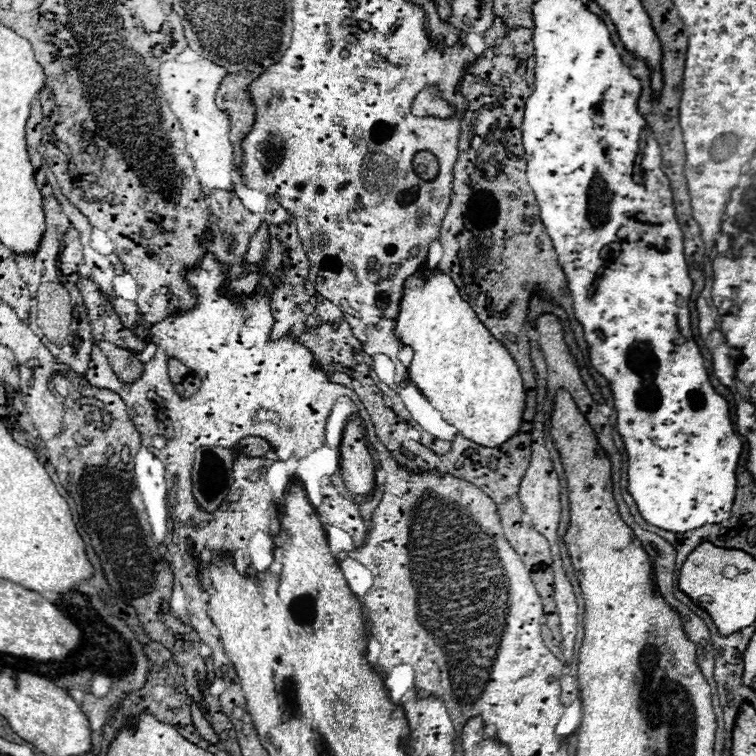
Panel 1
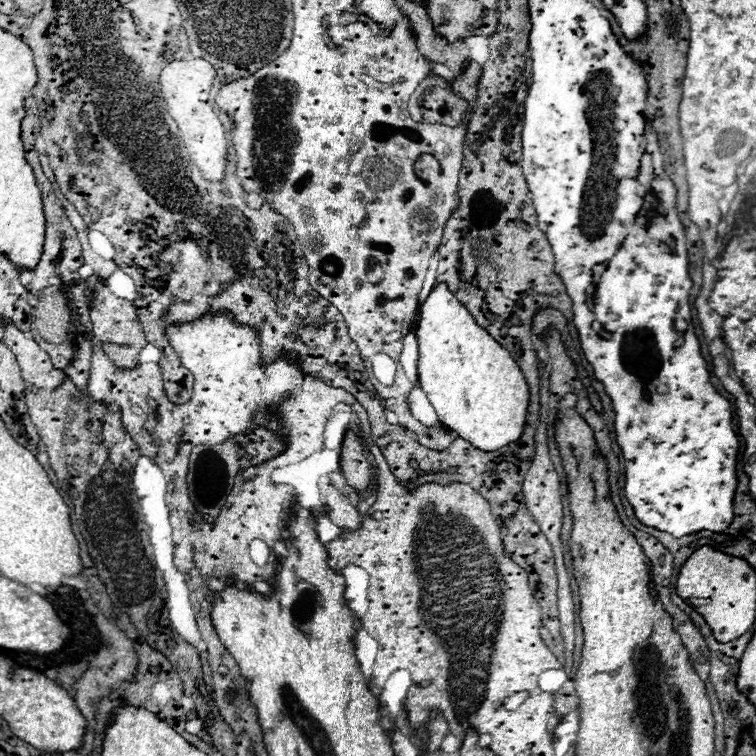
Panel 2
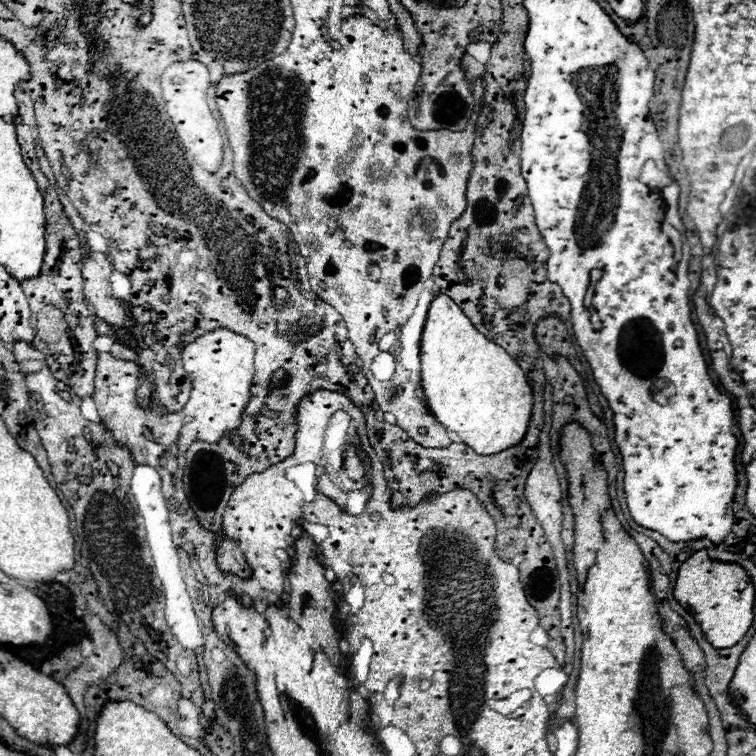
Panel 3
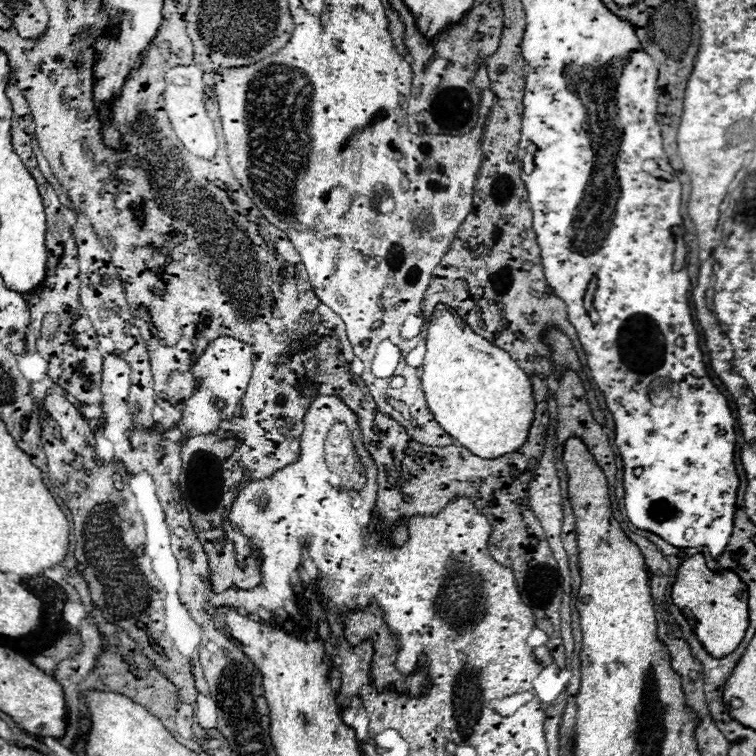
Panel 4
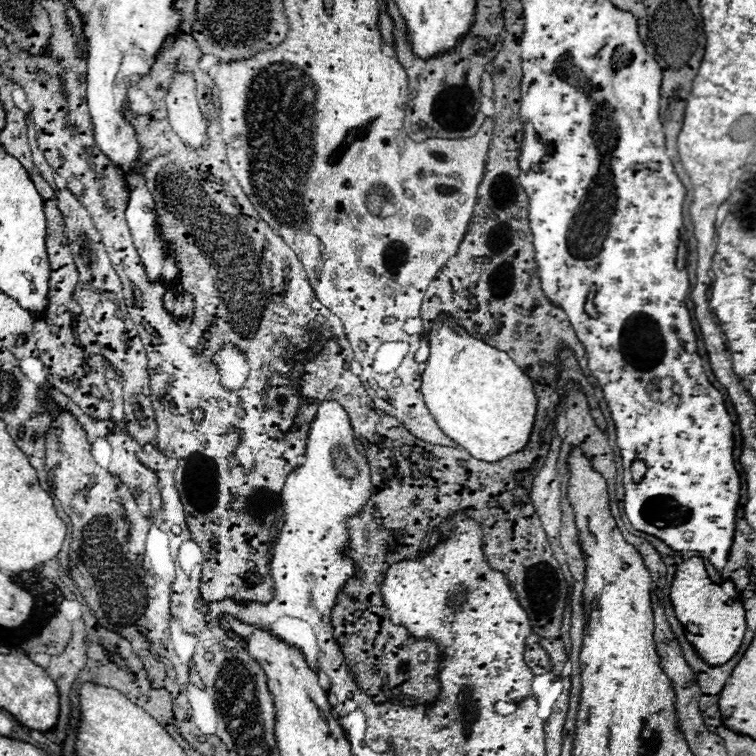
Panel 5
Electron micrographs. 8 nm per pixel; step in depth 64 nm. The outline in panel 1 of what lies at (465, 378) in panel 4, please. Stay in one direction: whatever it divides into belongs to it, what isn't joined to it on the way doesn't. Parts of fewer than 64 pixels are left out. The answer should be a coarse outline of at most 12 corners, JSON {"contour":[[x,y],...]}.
{"contour":[[450,276],[406,282],[410,380],[496,448],[522,426],[510,352]]}

